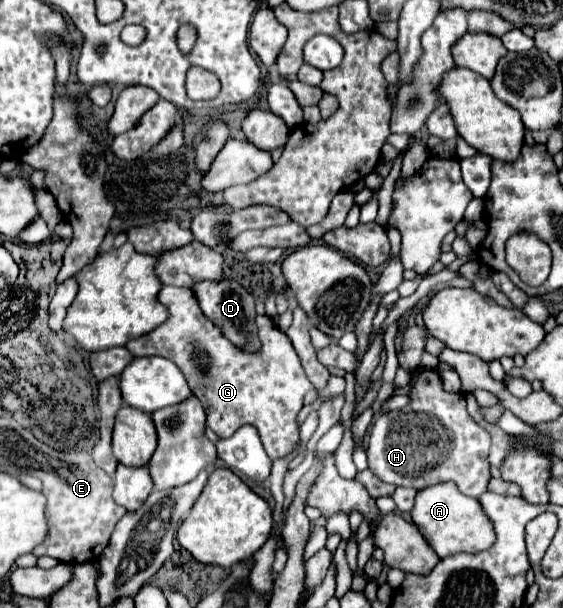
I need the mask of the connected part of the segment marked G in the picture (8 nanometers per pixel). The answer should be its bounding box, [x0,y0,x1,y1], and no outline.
[126,286,312,460]

